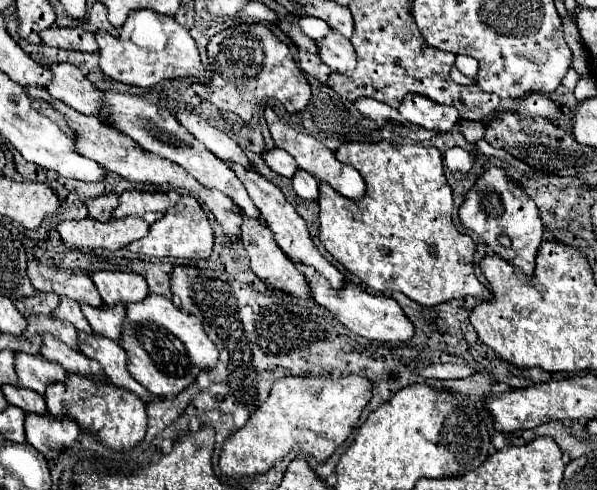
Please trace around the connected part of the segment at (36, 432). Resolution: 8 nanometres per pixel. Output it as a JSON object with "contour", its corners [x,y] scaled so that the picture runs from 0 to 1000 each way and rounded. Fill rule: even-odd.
{"contour":[[[47,847],[40,871],[44,900],[77,937],[97,937],[101,924],[117,912],[134,884],[121,855],[97,859],[87,847]]]}

